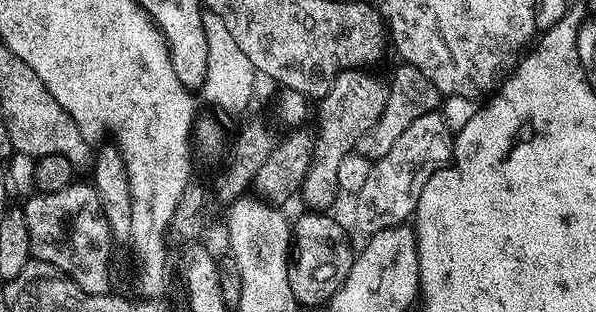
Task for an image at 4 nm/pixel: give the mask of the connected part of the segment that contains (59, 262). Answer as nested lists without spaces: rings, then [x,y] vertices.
[[[73,183],[70,187],[62,187],[62,191],[53,193],[33,192],[33,197],[22,205],[26,215],[26,228],[30,230],[30,251],[33,258],[45,261],[58,271],[62,271],[82,287],[87,293],[112,293],[112,243],[114,236],[106,215],[103,214],[102,203],[91,184]]]

